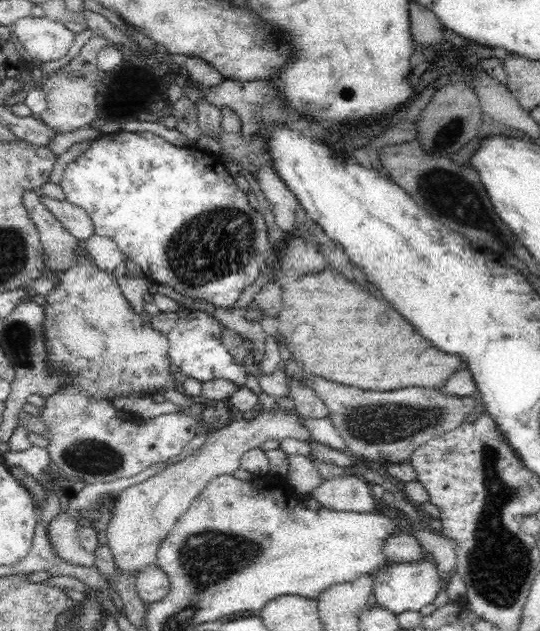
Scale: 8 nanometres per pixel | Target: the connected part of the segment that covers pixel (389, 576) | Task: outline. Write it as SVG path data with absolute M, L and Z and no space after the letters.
M433 559L413 560L411 562L389 563L373 573L374 584L372 593L376 603L397 615L398 613L413 610L419 612L421 607L432 603L437 593L442 590L437 565Z

